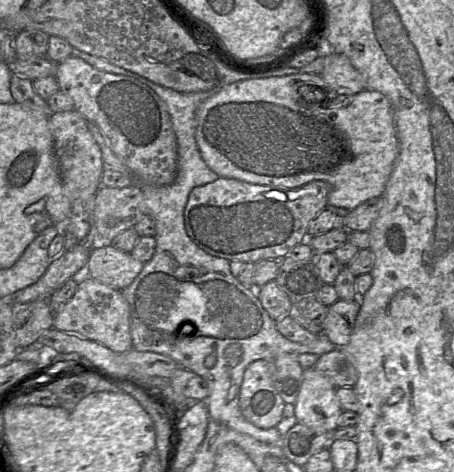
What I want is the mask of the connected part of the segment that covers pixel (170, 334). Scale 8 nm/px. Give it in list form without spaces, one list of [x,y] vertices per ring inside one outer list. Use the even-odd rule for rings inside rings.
[[[82,51],[82,57],[85,62],[89,63],[91,66],[104,71],[104,72],[109,72],[109,73],[114,73],[114,74],[120,74],[120,75],[125,75],[131,78],[134,78],[143,84],[147,85],[150,87],[165,103],[166,108],[168,110],[168,113],[170,115],[170,119],[173,125],[173,129],[176,135],[177,139],[177,153],[178,153],[178,168],[177,168],[177,175],[174,180],[174,182],[170,185],[166,186],[153,186],[153,185],[142,185],[145,200],[146,200],[146,205],[148,207],[148,215],[152,216],[155,220],[156,223],[156,235],[154,236],[156,239],[156,250],[155,253],[147,263],[144,264],[142,271],[139,273],[139,275],[135,278],[135,280],[126,288],[122,290],[122,294],[125,297],[125,299],[128,302],[129,305],[129,311],[130,311],[130,334],[131,334],[131,340],[132,340],[132,345],[133,348],[137,351],[140,352],[155,352],[159,353],[165,356],[170,357],[173,359],[175,362],[177,362],[180,367],[184,367],[199,376],[201,376],[208,384],[209,387],[209,396],[207,397],[207,407],[210,415],[210,419],[215,420],[217,422],[220,422],[221,424],[224,424],[240,433],[247,434],[263,443],[267,444],[276,444],[277,442],[281,441],[282,436],[280,435],[277,427],[269,428],[269,429],[261,429],[253,425],[252,423],[248,422],[243,414],[241,413],[240,407],[239,407],[239,394],[240,394],[240,388],[243,382],[243,377],[244,377],[244,372],[246,368],[249,366],[250,363],[256,361],[256,360],[272,360],[275,357],[277,357],[281,353],[294,353],[294,354],[302,354],[302,353],[311,353],[311,354],[316,354],[318,356],[325,354],[327,352],[333,351],[337,349],[338,347],[333,344],[327,336],[325,335],[318,335],[318,338],[311,342],[310,344],[301,344],[298,342],[293,342],[286,337],[284,337],[276,328],[276,322],[270,317],[268,312],[264,309],[262,306],[260,300],[258,297],[256,297],[250,288],[247,288],[243,284],[241,284],[238,279],[232,275],[231,270],[230,270],[230,261],[225,259],[225,258],[219,258],[212,256],[208,253],[206,253],[204,250],[202,250],[199,246],[196,245],[196,243],[188,236],[186,229],[185,229],[185,224],[184,224],[184,210],[185,206],[188,201],[188,196],[191,192],[191,190],[197,186],[202,186],[211,182],[216,181],[220,176],[216,174],[214,171],[212,171],[205,161],[203,160],[201,153],[199,151],[198,145],[196,143],[196,128],[197,128],[197,121],[196,121],[196,111],[199,105],[208,99],[210,96],[215,94],[217,91],[219,91],[222,87],[220,86],[215,86],[210,90],[207,91],[200,91],[200,92],[178,92],[175,91],[171,88],[167,88],[165,86],[162,86],[160,84],[157,84],[140,74],[137,74],[133,71],[127,70],[125,68],[122,68],[120,66],[114,65],[111,62],[95,56],[88,54],[86,52]],[[215,354],[216,356],[216,363],[212,368],[207,368],[204,365],[204,360],[207,356]]]

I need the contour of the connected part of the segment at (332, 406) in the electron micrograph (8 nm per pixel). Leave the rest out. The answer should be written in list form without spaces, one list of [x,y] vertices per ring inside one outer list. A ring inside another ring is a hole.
[[[315,368],[303,372],[303,382],[295,416],[300,424],[317,432],[333,433],[338,428],[338,419],[343,409],[330,379]]]

